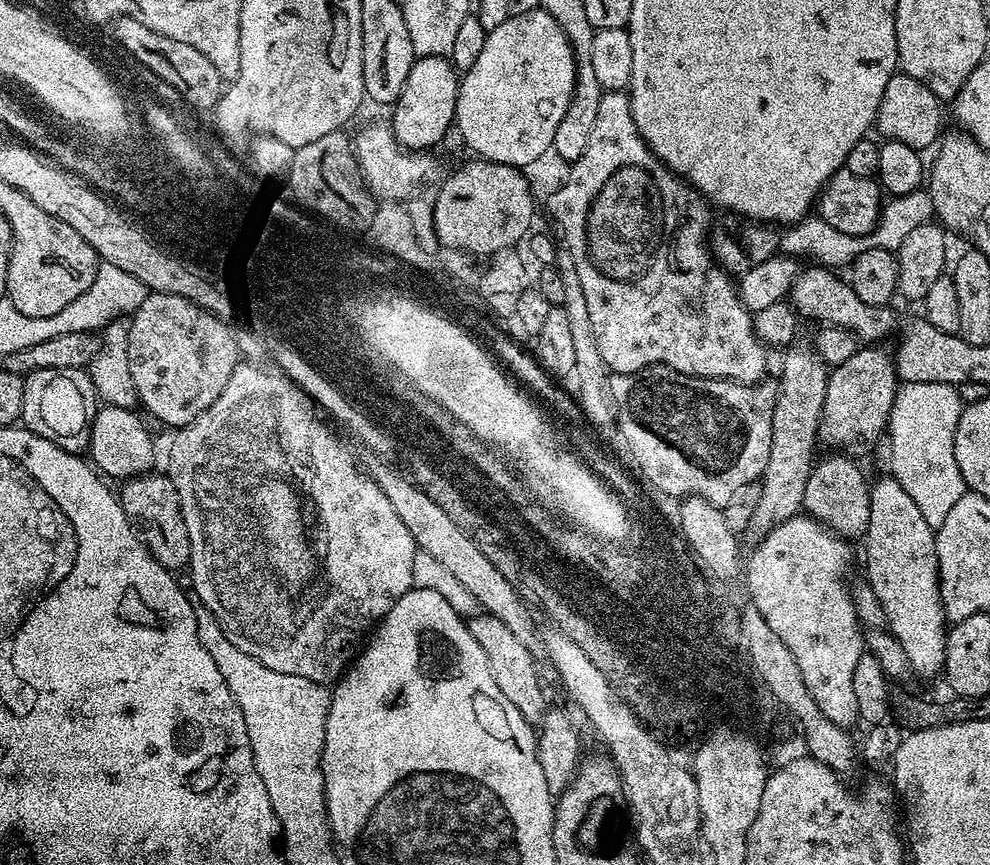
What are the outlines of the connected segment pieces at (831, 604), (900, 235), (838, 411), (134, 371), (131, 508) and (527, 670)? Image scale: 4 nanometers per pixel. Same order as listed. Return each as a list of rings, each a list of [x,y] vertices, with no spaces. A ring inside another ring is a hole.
[[[797,514],[781,525],[774,526],[764,540],[751,549],[752,557],[746,560],[747,595],[751,602],[797,659],[802,678],[814,701],[821,707],[822,714],[830,722],[841,726],[857,723],[860,711],[858,698],[854,698],[854,666],[858,666],[860,657],[866,652],[865,633],[855,613],[854,602],[851,601],[850,584],[844,581],[848,576],[848,567],[852,564],[852,552],[848,544],[845,537],[833,532],[828,525],[813,520],[807,514]]]
[[[927,189],[911,191],[910,194],[891,197],[881,209],[879,222],[872,232],[865,236],[848,235],[834,226],[830,226],[825,220],[818,216],[808,216],[799,223],[787,227],[780,235],[780,252],[786,256],[802,258],[810,256],[816,260],[815,263],[821,267],[840,270],[840,267],[851,265],[853,260],[868,250],[898,248],[907,236],[915,228],[929,223],[935,212],[933,210],[933,199],[930,198]]]
[[[880,346],[857,347],[856,352],[854,354],[850,354],[850,358],[846,358],[846,362],[842,362],[836,368],[833,368],[828,372],[828,385],[826,386],[825,402],[822,403],[821,410],[819,443],[823,446],[825,444],[825,446],[828,448],[832,448],[828,450],[835,450],[837,453],[847,454],[853,458],[861,458],[860,456],[866,455],[867,452],[870,451],[871,448],[879,442],[879,440],[882,440],[882,437],[885,435],[886,429],[888,427],[888,415],[892,413],[897,387],[898,377],[896,375],[896,365],[894,363],[893,357],[889,355],[889,353],[887,356],[887,354],[884,353],[882,349],[880,349]]]
[[[149,292],[147,298],[142,302],[142,306],[138,306],[138,310],[133,312],[127,321],[129,342],[129,370],[130,377],[133,379],[134,390],[136,391],[136,399],[156,420],[161,420],[164,424],[169,424],[169,429],[185,428],[190,422],[194,422],[194,418],[198,418],[198,414],[202,414],[214,402],[214,398],[218,398],[218,394],[222,394],[222,390],[226,390],[226,382],[230,382],[230,374],[234,374],[236,365],[241,359],[240,351],[236,345],[236,332],[231,327],[227,328],[225,321],[221,317],[210,314],[206,309],[200,308],[194,302],[190,302],[186,298],[178,298],[178,294],[162,294],[161,292]]]
[[[145,474],[133,476],[119,485],[118,499],[122,510],[137,533],[142,534],[148,553],[163,568],[182,570],[188,568],[190,558],[190,534],[186,534],[186,522],[182,518],[182,506],[178,502],[178,490],[174,490],[174,482],[166,474]]]
[[[487,614],[473,615],[468,620],[468,629],[470,634],[474,634],[478,646],[482,646],[486,662],[490,662],[490,674],[494,674],[498,690],[502,690],[502,695],[509,702],[514,702],[514,710],[518,710],[528,724],[538,726],[548,712],[550,701],[540,693],[540,676],[536,673],[533,649],[522,646],[522,642],[518,642],[518,637],[505,624]]]

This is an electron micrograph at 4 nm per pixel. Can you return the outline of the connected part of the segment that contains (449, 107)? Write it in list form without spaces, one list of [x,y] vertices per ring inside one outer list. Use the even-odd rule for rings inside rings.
[[[421,56],[410,66],[406,86],[391,109],[390,127],[398,142],[414,152],[432,150],[444,140],[444,135],[454,128],[456,99],[460,89],[460,76],[452,66],[451,59],[443,56]]]

